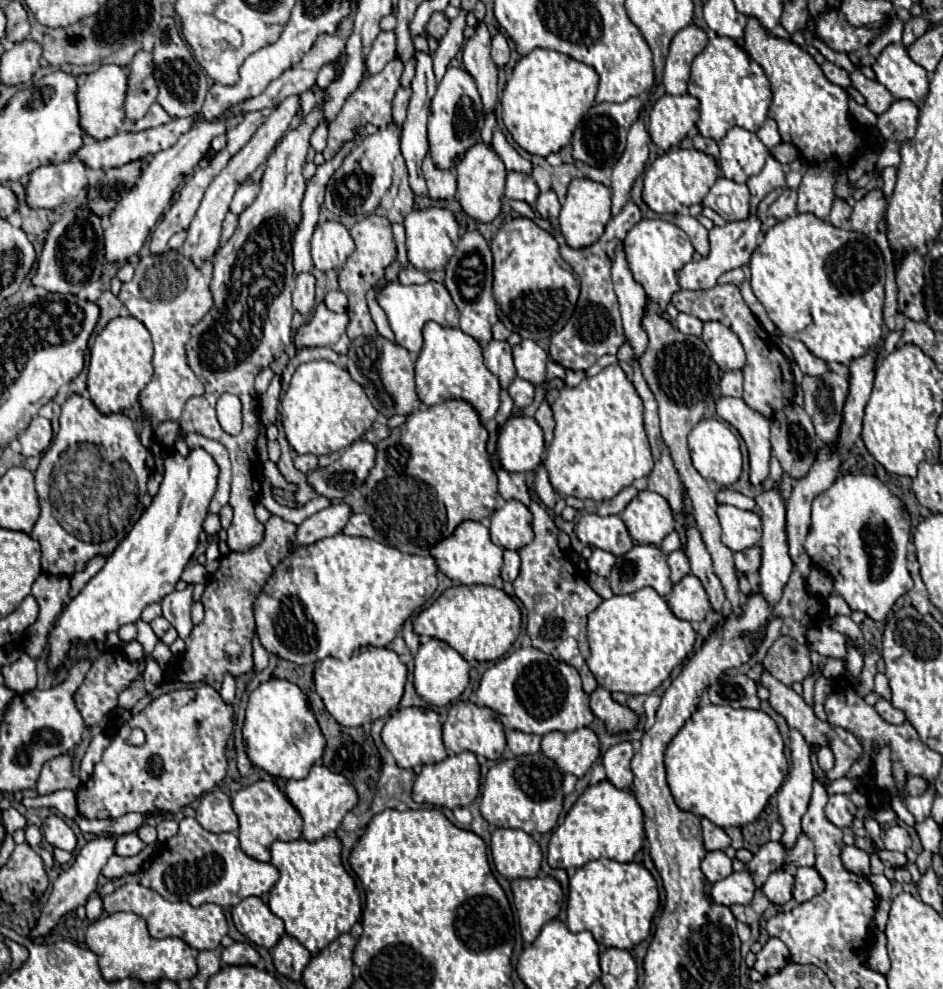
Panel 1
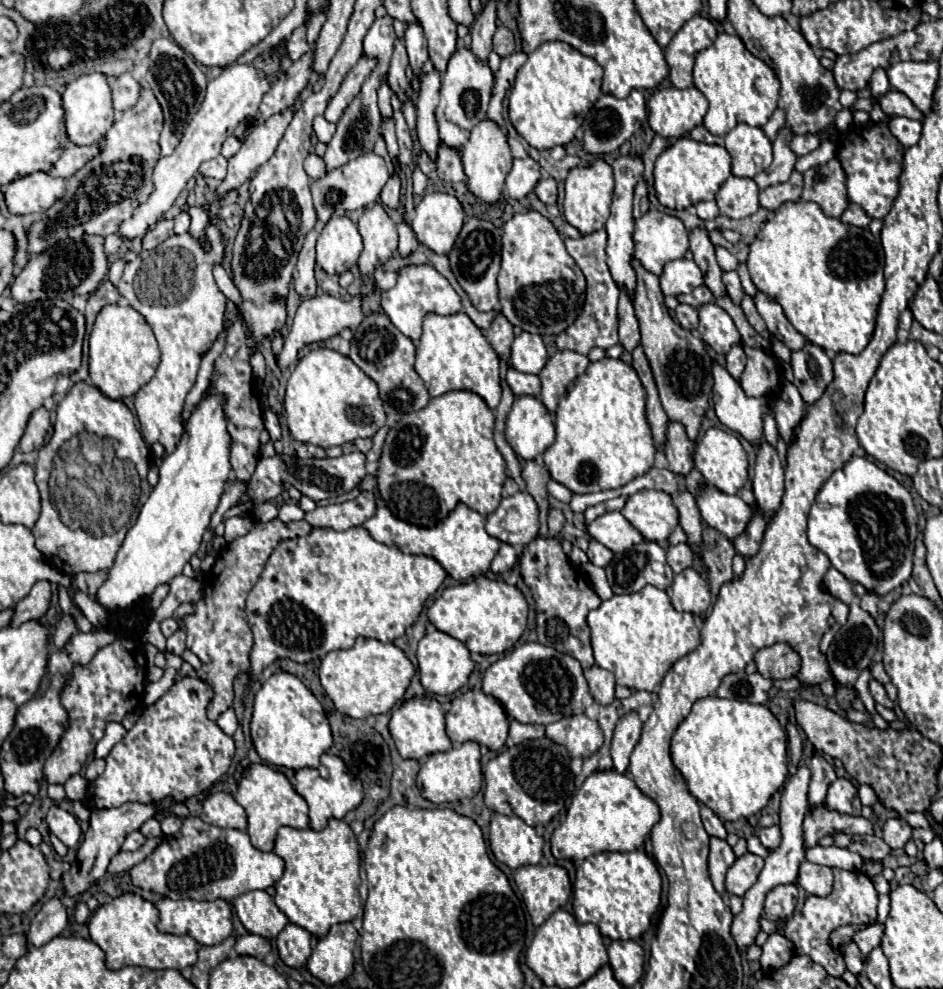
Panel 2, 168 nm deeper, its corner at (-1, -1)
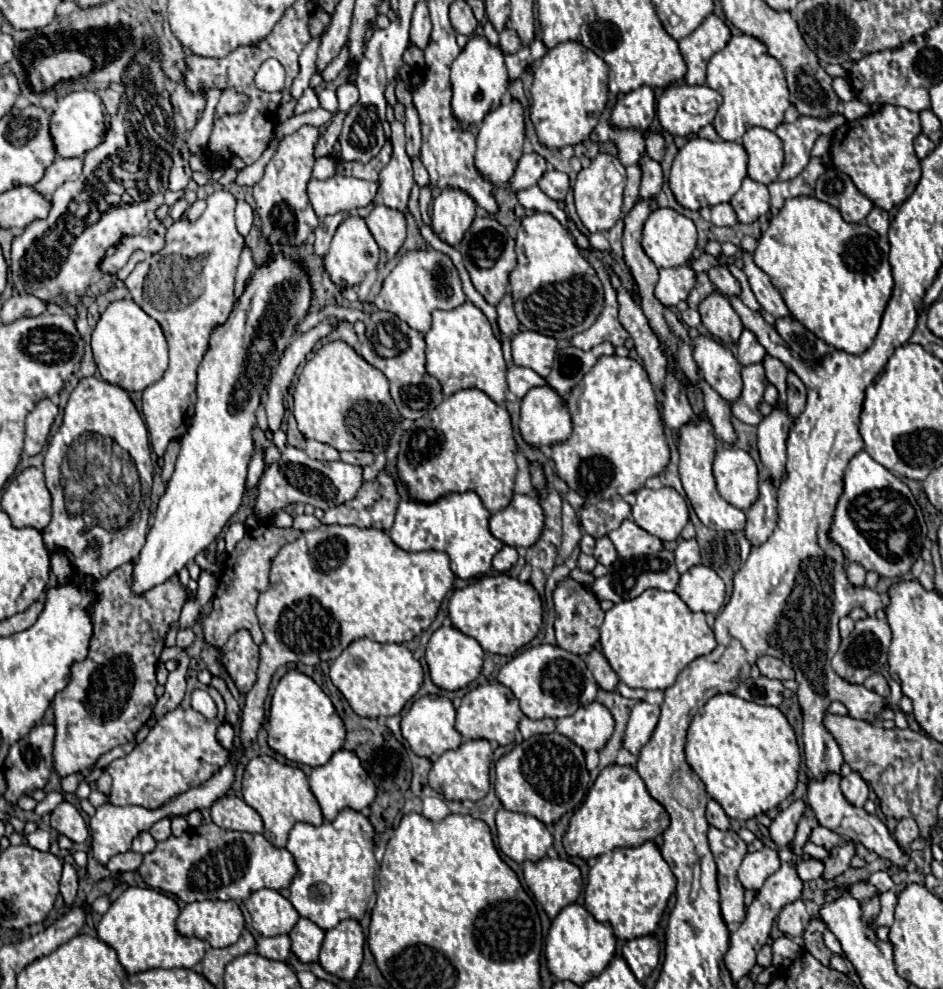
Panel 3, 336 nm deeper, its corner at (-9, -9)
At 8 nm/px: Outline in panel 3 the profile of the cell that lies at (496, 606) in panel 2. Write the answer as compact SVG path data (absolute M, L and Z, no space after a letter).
M508 574L482 576L466 588L454 590L448 604L452 624L464 634L476 638L486 652L516 654L542 626L542 600L530 582L520 582Z

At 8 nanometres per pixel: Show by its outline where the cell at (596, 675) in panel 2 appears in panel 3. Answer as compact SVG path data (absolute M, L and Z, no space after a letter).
M598 646L592 648L592 652L590 652L588 658L586 658L586 664L588 664L588 670L594 674L598 686L600 686L602 690L614 690L614 688L616 688L618 676L616 676L616 672L610 668L608 660L604 658L604 654L600 652Z

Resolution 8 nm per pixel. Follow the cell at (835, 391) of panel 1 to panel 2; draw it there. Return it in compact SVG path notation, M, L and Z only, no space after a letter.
M810 342L800 352L792 352L792 370L794 384L798 382L796 388L806 406L816 404L834 380L834 364L830 356Z

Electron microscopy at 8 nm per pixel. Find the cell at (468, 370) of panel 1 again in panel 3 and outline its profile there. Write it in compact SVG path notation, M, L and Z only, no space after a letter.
M470 300L452 310L434 310L432 328L426 332L426 370L438 378L444 396L450 396L464 388L478 388L486 392L496 404L506 398L506 362L502 356L500 340L494 336L490 320Z

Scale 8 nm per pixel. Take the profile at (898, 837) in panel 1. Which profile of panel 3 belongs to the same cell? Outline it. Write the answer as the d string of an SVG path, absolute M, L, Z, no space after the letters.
M902 818L902 820L898 822L898 826L896 826L894 838L898 840L898 844L900 844L902 848L906 848L908 844L912 844L912 842L918 838L918 834L920 834L920 830L918 830L916 820L912 820L912 818Z

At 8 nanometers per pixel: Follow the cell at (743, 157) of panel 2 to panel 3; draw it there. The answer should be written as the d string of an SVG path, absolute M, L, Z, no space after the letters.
M756 126L742 136L742 144L748 152L748 176L760 184L774 182L784 162L782 140L772 130Z

